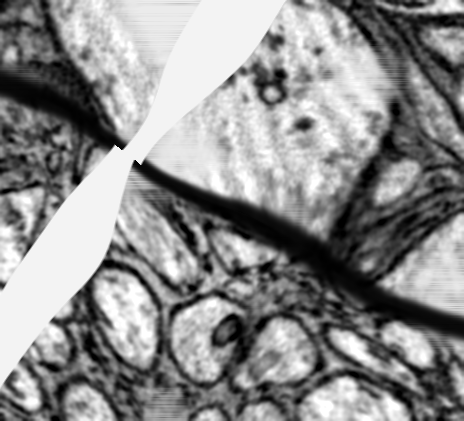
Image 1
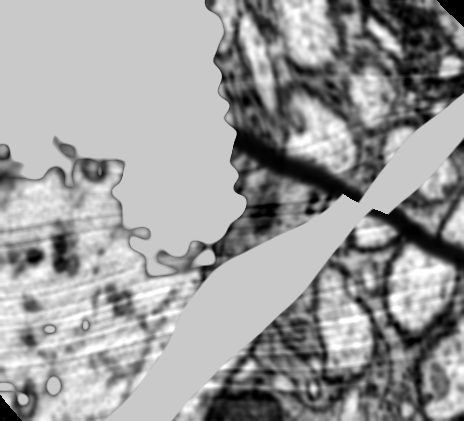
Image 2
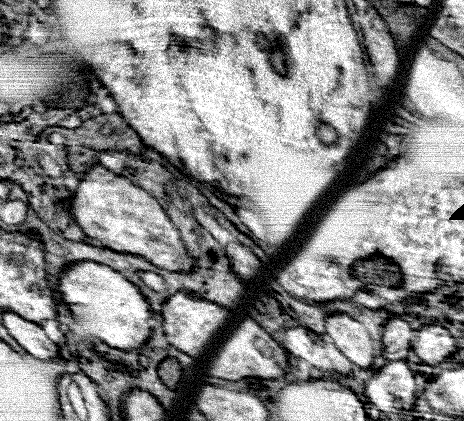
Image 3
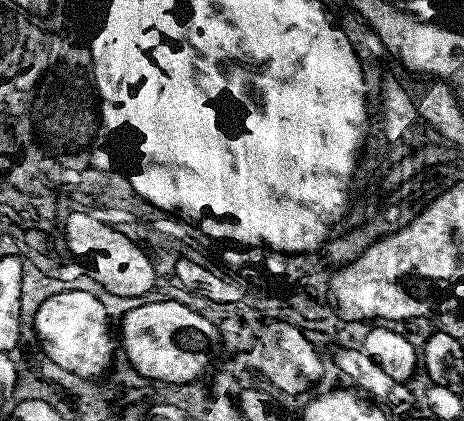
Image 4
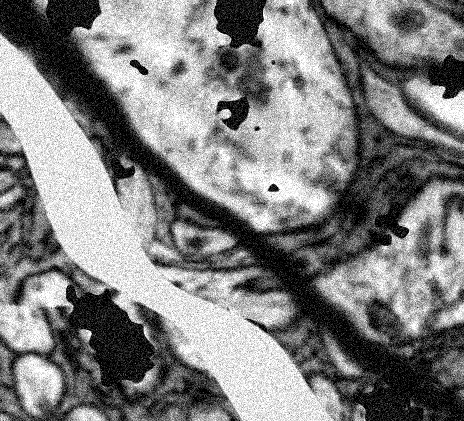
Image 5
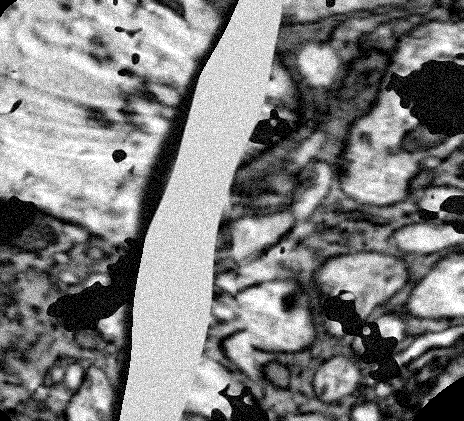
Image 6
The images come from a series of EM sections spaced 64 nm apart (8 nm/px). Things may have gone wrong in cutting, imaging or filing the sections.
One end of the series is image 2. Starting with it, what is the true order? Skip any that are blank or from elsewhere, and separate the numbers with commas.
2, 3, 6, 1, 4, 5

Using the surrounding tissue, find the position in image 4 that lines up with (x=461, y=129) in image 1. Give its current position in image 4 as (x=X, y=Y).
(x=447, y=102)

